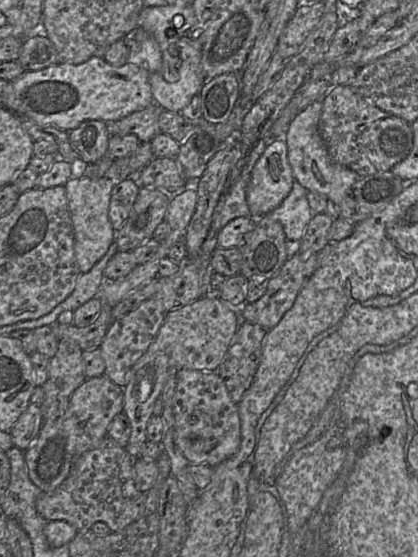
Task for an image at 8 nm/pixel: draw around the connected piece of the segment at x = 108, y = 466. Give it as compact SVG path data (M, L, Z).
M109 436L101 444L82 454L73 464L69 476L53 492L40 492L36 500L38 513L47 521L61 520L70 523L77 531L87 531L96 522L106 523L112 532L119 532L132 522L136 521L144 510L145 494L139 491L133 477L134 458L125 448L120 447Z

